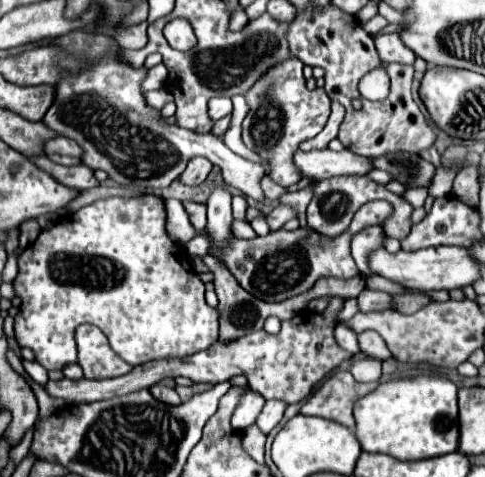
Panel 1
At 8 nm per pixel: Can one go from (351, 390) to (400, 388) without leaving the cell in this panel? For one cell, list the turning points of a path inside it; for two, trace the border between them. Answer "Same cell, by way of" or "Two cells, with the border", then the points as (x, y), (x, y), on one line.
Two cells, with the border (354, 430), (356, 425), (355, 418), (353, 417), (354, 404), (361, 397), (374, 391), (379, 382)

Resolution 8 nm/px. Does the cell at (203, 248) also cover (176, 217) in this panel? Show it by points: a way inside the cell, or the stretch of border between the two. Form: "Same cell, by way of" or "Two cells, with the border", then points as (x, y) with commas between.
Two cells, with the border (184, 246), (191, 239), (193, 239), (193, 237), (197, 237), (197, 235), (200, 234)

